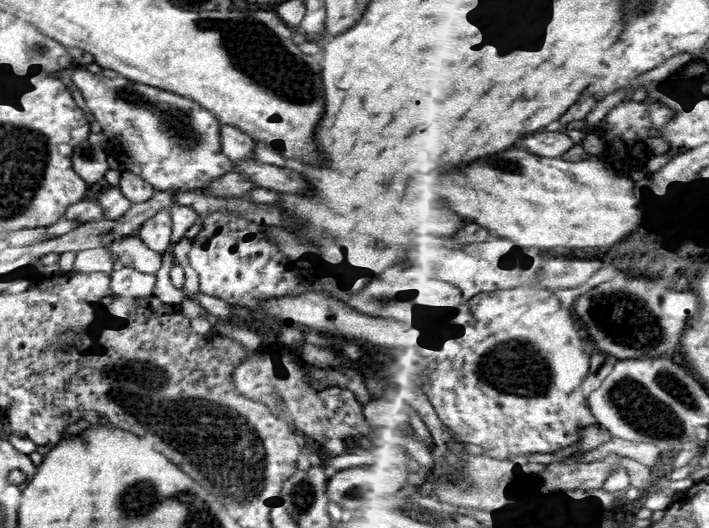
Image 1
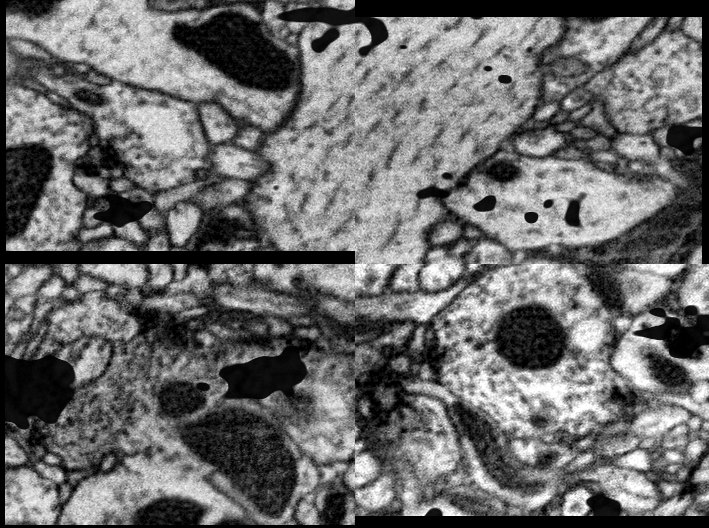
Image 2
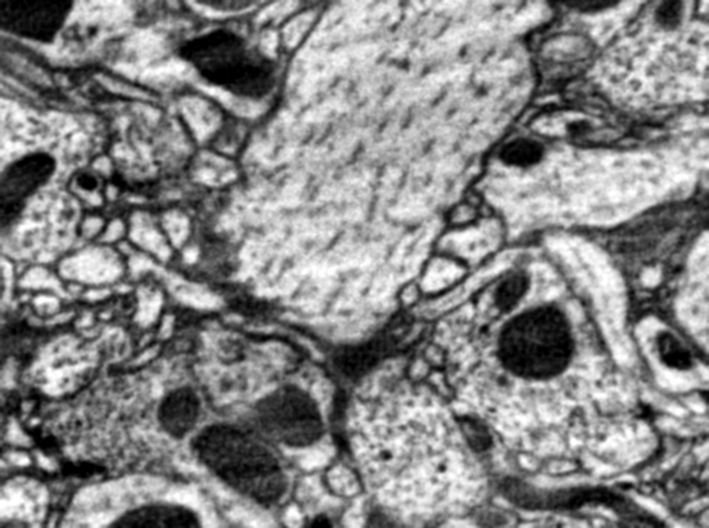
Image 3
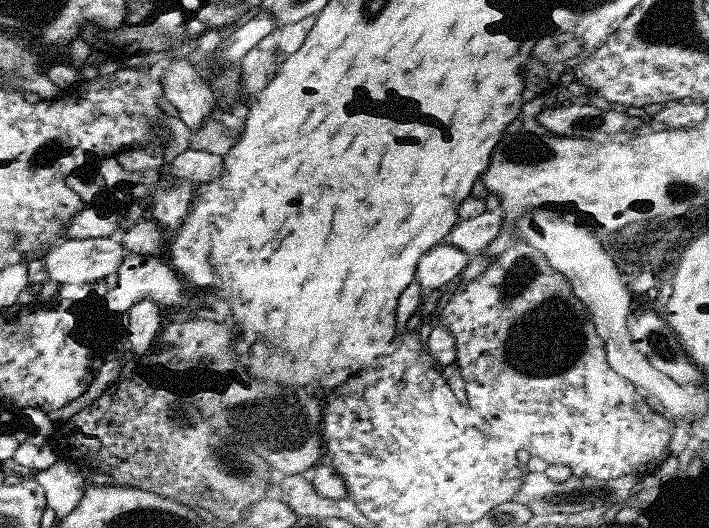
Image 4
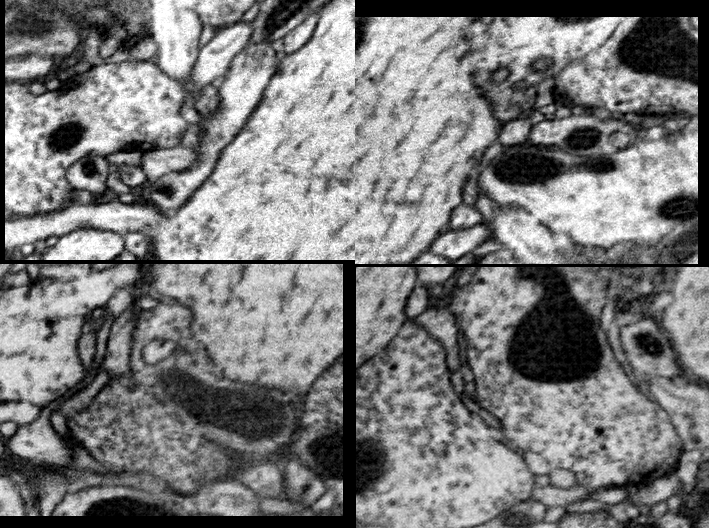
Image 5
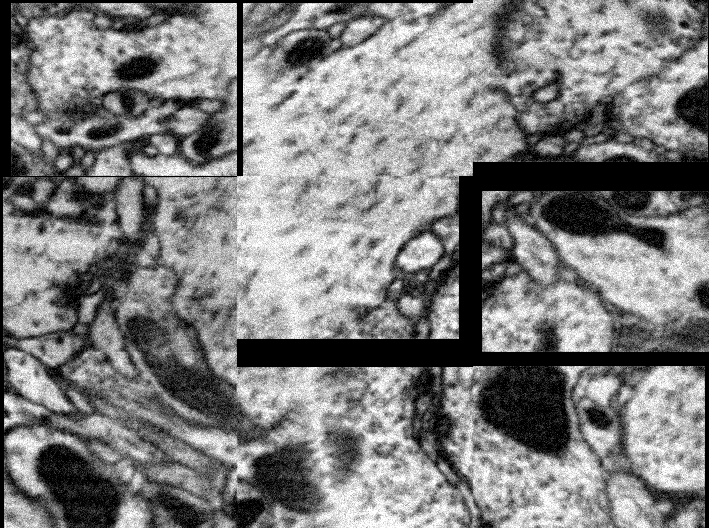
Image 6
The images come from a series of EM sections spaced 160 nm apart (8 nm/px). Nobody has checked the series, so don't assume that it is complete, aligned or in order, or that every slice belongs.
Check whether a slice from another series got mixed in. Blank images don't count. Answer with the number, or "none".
none

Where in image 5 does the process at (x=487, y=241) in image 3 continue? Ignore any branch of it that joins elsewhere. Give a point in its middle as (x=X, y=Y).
(x=453, y=246)

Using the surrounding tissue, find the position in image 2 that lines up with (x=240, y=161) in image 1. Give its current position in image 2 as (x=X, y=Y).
(x=234, y=156)

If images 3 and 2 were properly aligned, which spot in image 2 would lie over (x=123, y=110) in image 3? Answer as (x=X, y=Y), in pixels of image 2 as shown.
(x=128, y=97)

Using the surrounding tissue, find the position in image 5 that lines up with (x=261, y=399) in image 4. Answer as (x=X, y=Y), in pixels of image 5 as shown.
(x=249, y=387)

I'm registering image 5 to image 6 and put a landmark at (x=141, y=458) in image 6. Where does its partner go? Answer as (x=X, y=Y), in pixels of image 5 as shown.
(x=183, y=492)

